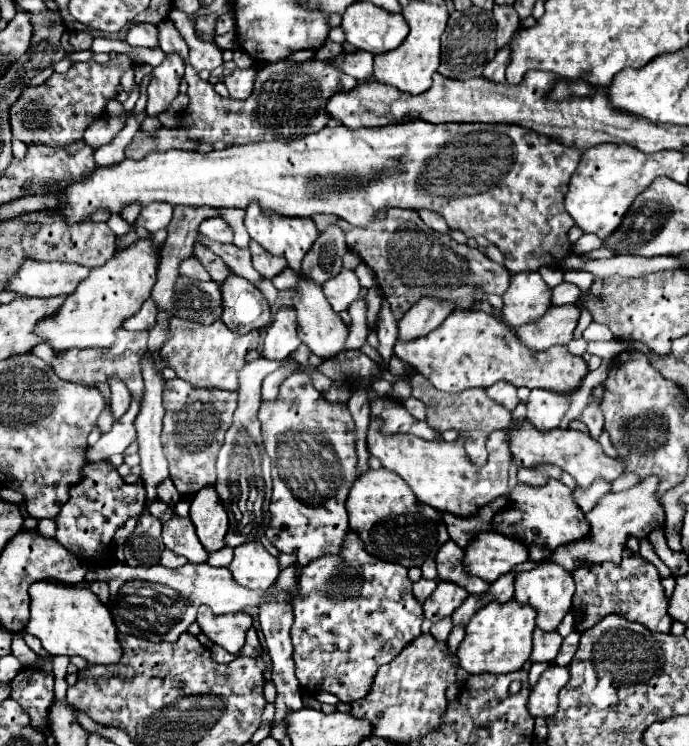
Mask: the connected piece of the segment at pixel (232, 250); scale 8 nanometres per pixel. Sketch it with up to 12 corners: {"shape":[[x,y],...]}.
{"shape":[[205,242],[209,250],[251,284],[263,280],[249,250],[233,244]]}

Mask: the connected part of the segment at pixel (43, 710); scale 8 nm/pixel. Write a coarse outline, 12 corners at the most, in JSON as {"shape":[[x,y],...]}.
{"shape":[[23,668],[11,698],[45,726],[53,702],[53,674]]}

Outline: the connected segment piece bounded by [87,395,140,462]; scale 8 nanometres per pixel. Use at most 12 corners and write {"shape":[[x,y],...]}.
{"shape":[[139,399],[87,450],[87,462],[123,454],[135,442],[133,418]]}

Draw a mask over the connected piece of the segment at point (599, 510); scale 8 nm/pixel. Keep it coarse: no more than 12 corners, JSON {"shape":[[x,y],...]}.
{"shape":[[657,478],[605,494],[589,536],[547,560],[573,572],[621,562],[627,536],[663,526]]}

